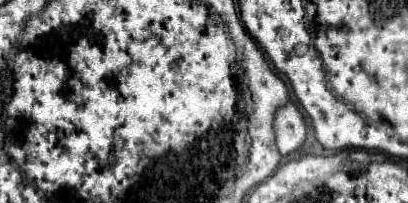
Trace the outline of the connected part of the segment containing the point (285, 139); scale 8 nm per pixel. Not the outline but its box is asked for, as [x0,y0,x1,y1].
[276,105,306,155]

